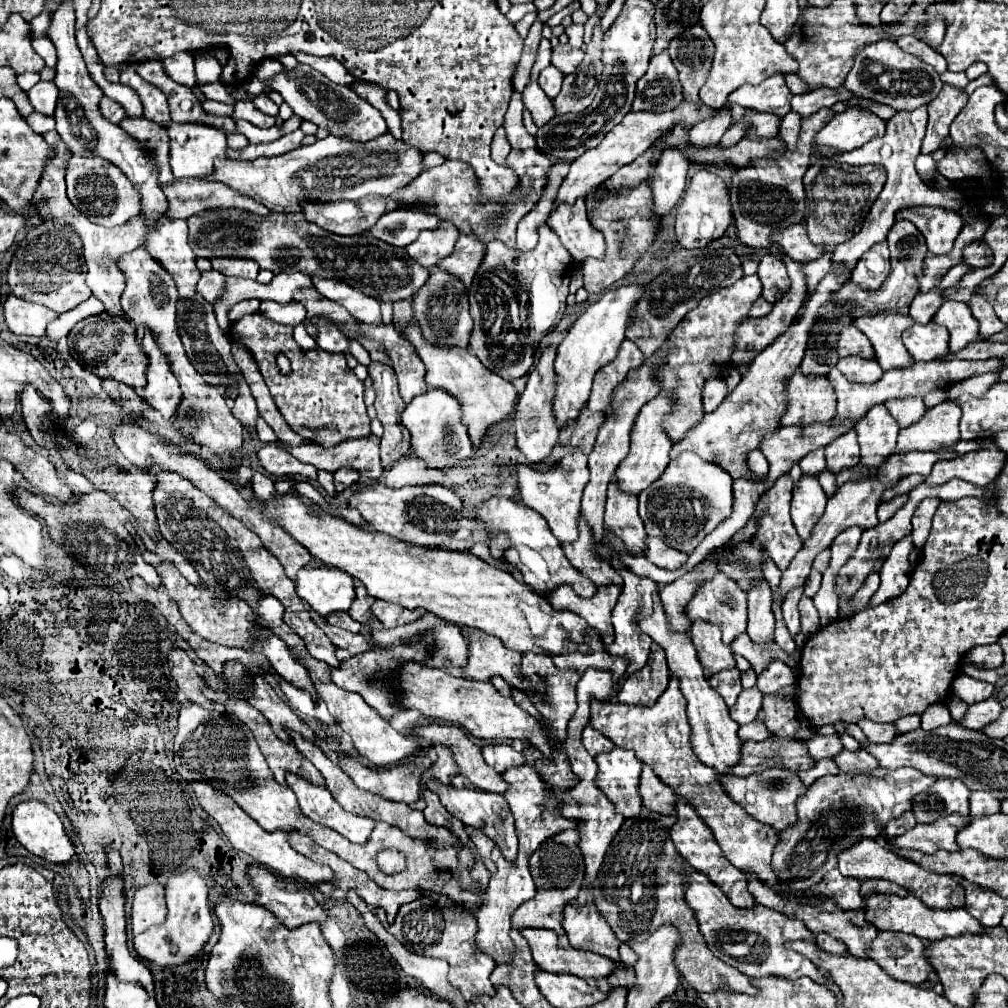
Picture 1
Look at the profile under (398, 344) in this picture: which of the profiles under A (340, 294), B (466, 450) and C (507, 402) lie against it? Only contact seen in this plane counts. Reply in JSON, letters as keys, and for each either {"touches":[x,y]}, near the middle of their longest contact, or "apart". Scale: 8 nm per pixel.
{"A":{"touches":[369,324]},"B":{"touches":[416,395]},"C":{"touches":[417,357]}}

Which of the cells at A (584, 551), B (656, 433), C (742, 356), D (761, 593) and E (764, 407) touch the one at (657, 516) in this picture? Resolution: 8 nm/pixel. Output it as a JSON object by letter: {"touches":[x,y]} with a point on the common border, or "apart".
{"A":"apart","B":{"touches":[656,479]},"C":"apart","D":"apart","E":{"touches":[696,454]}}

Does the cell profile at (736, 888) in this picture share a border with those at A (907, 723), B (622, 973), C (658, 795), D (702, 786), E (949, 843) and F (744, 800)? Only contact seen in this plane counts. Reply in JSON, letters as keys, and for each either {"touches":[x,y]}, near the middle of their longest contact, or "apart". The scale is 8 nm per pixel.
{"A":"apart","B":"apart","C":{"touches":[675,806]},"D":{"touches":[712,834]},"E":"apart","F":"apart"}

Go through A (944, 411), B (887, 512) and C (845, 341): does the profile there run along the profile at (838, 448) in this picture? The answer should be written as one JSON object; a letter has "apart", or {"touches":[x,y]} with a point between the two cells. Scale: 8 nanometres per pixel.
{"A":"apart","B":"apart","C":"apart"}

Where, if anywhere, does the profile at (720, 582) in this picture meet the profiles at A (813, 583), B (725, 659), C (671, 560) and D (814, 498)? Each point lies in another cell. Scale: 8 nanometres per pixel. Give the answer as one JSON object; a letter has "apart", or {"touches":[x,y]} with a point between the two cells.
{"A":"apart","B":{"touches":[716,626]},"C":"apart","D":"apart"}

